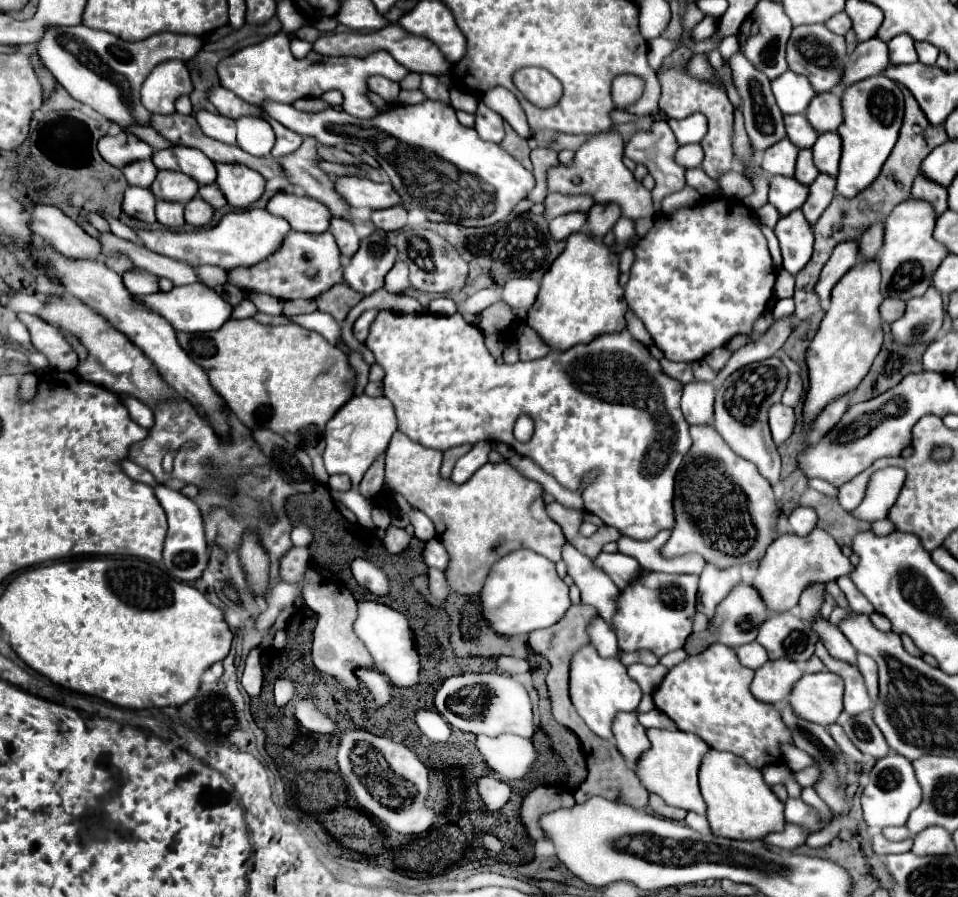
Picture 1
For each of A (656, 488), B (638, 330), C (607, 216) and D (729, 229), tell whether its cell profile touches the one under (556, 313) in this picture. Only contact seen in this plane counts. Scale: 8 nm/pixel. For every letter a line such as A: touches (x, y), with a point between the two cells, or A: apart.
A: touches (588, 342)
B: touches (626, 320)
C: touches (592, 236)
D: touches (624, 298)

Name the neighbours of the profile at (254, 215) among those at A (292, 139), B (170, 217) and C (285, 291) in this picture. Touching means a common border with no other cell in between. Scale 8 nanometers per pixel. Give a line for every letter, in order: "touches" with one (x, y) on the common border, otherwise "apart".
A: apart
B: touches (174, 229)
C: touches (262, 260)

